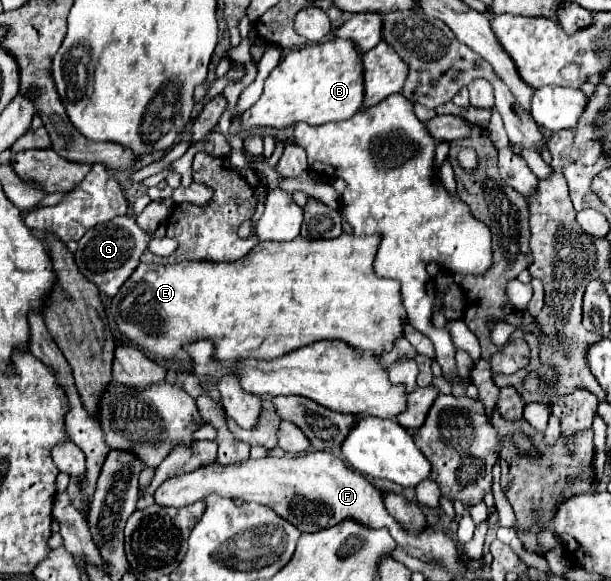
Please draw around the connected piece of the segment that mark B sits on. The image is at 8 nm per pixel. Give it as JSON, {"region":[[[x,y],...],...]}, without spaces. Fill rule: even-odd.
{"region":[[[334,38],[322,44],[306,44],[284,56],[264,82],[260,100],[242,114],[244,130],[252,126],[286,128],[302,120],[310,126],[338,122],[354,116],[364,104],[362,52],[348,38]]]}

